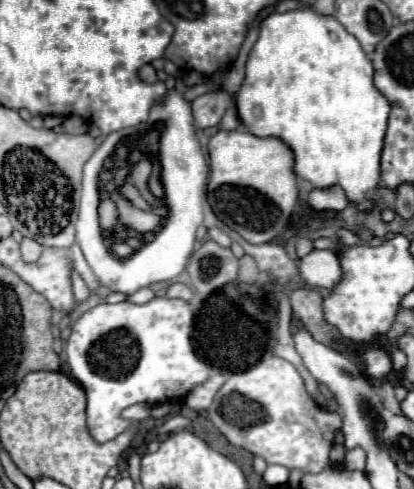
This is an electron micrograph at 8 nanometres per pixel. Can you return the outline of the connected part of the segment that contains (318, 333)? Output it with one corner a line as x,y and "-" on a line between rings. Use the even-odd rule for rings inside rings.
296,289
290,293
290,303
294,319
300,319
316,341
330,345
332,339
338,337
338,333
334,333
334,329
330,329
322,317
322,295
308,289

